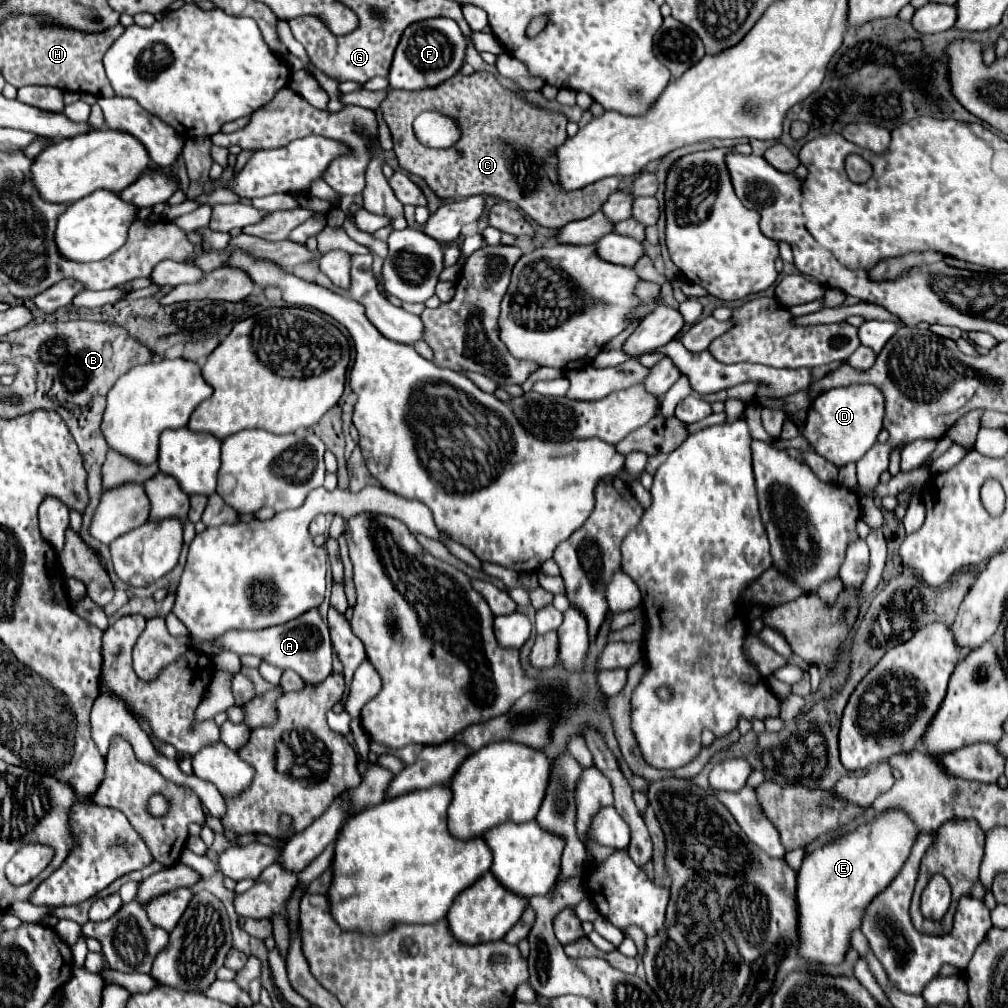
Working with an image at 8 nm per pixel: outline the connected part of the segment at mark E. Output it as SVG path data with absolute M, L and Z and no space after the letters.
M889 809L879 813L871 823L857 827L851 833L845 833L827 845L809 853L797 875L797 905L799 905L799 955L821 961L821 963L841 963L845 951L849 949L849 935L853 929L859 929L865 907L879 895L905 865L913 843L917 841L917 827L903 809Z

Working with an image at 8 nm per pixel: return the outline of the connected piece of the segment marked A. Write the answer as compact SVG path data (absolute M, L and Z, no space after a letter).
M311 609L303 613L303 617L297 617L295 621L289 621L287 625L271 627L271 629L261 629L261 631L229 631L221 639L213 643L195 643L191 641L193 647L199 651L211 655L213 645L221 645L227 651L233 651L237 655L253 653L259 659L281 667L281 669L293 669L307 685L315 687L327 679L327 673L332 673L332 645L329 641L329 629L327 623L321 619L317 609Z

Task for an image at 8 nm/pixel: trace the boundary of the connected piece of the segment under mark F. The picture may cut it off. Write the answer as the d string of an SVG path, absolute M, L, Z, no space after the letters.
M439 17L439 19L431 19L431 21L413 23L405 29L405 33L397 45L395 59L393 59L391 73L389 73L389 87L415 91L415 89L441 85L443 81L447 81L459 73L459 69L463 65L465 49L467 49L467 39L453 19Z

